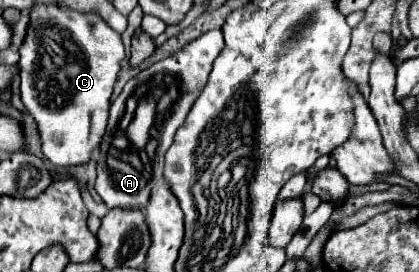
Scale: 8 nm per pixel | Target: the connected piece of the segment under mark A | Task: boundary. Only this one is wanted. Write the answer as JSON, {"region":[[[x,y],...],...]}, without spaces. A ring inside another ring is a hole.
{"region":[[[212,29],[192,43],[188,43],[178,53],[150,65],[148,69],[140,71],[134,79],[130,79],[124,91],[114,99],[110,107],[108,129],[100,145],[98,155],[98,179],[96,191],[104,199],[110,209],[140,209],[144,211],[152,187],[162,181],[164,171],[164,153],[172,145],[176,129],[184,123],[190,107],[194,105],[196,97],[204,89],[208,75],[212,71],[214,59],[224,49],[224,35],[222,29]],[[128,101],[136,103],[136,111],[132,119],[124,119]],[[140,107],[152,111],[150,125],[142,123],[138,117]]]}

